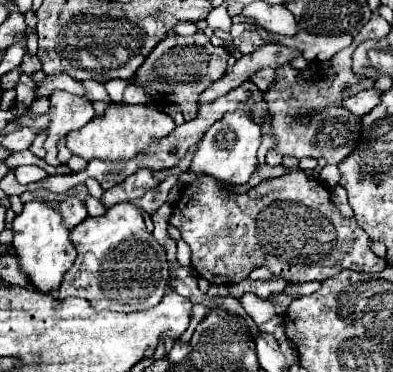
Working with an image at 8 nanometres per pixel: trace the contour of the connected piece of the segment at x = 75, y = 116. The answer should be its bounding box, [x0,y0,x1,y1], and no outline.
[45,90,93,166]

